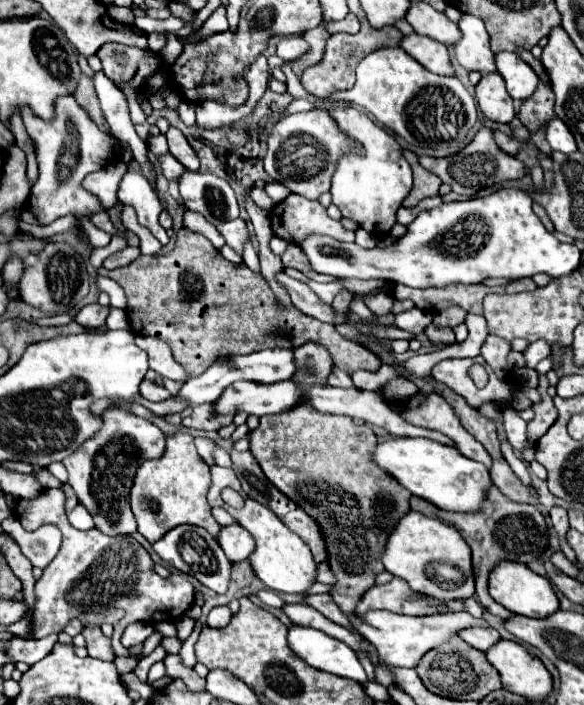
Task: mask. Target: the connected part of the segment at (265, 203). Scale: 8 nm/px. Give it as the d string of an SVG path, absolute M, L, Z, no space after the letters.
M253 188L253 190L251 190L251 200L253 200L259 208L263 208L263 210L271 210L273 204L275 204L275 202L265 194L263 188Z

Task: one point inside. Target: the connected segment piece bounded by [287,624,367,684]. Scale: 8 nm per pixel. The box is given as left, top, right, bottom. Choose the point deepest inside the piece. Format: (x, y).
(321, 651)

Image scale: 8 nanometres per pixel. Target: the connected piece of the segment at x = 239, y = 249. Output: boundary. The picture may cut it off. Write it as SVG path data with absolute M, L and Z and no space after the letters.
M235 218L231 222L223 222L217 226L217 230L223 234L223 238L227 240L227 246L231 246L239 256L243 256L243 248L245 242L249 240L249 232L247 226L241 218Z

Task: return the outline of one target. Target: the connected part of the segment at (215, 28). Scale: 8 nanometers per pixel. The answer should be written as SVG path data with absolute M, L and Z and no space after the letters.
M219 6L205 22L205 26L199 30L199 36L209 36L209 34L215 34L215 32L225 32L229 30L229 24L227 24L227 18L225 18L225 6Z

